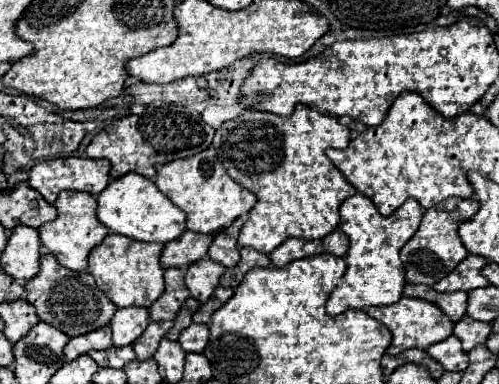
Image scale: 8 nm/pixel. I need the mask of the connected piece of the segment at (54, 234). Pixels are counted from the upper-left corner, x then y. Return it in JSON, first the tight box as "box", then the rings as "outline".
{"box":[40,191,108,271],"outline":[[[62,191],[54,203],[58,209],[58,217],[44,227],[40,227],[40,241],[42,245],[56,255],[56,259],[72,271],[84,271],[88,267],[88,255],[94,247],[98,247],[104,237],[108,235],[108,227],[104,227],[96,217],[96,197],[82,191]]]}

